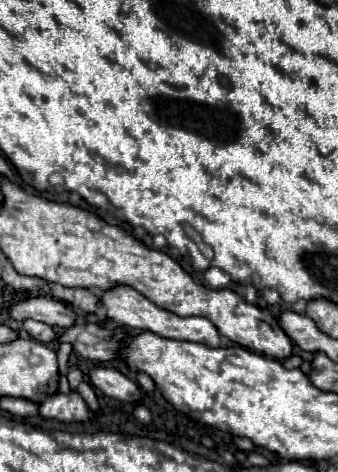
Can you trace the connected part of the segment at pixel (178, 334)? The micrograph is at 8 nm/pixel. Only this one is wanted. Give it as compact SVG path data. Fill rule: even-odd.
M114 287L114 289L106 291L102 297L102 305L108 309L108 319L112 319L116 325L126 325L132 329L146 329L146 331L152 331L152 333L166 337L166 339L194 341L194 343L202 343L208 347L220 347L220 333L210 319L206 319L206 317L178 317L166 309L156 307L154 303L150 303L144 295L140 295L132 287Z

